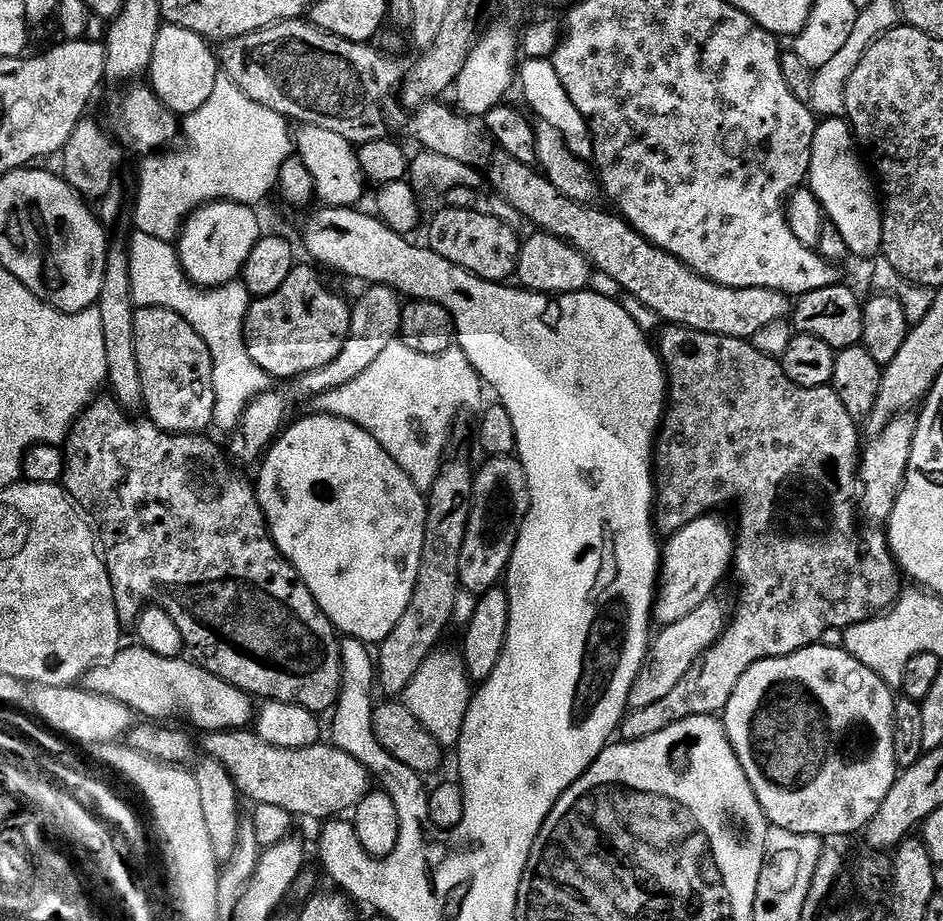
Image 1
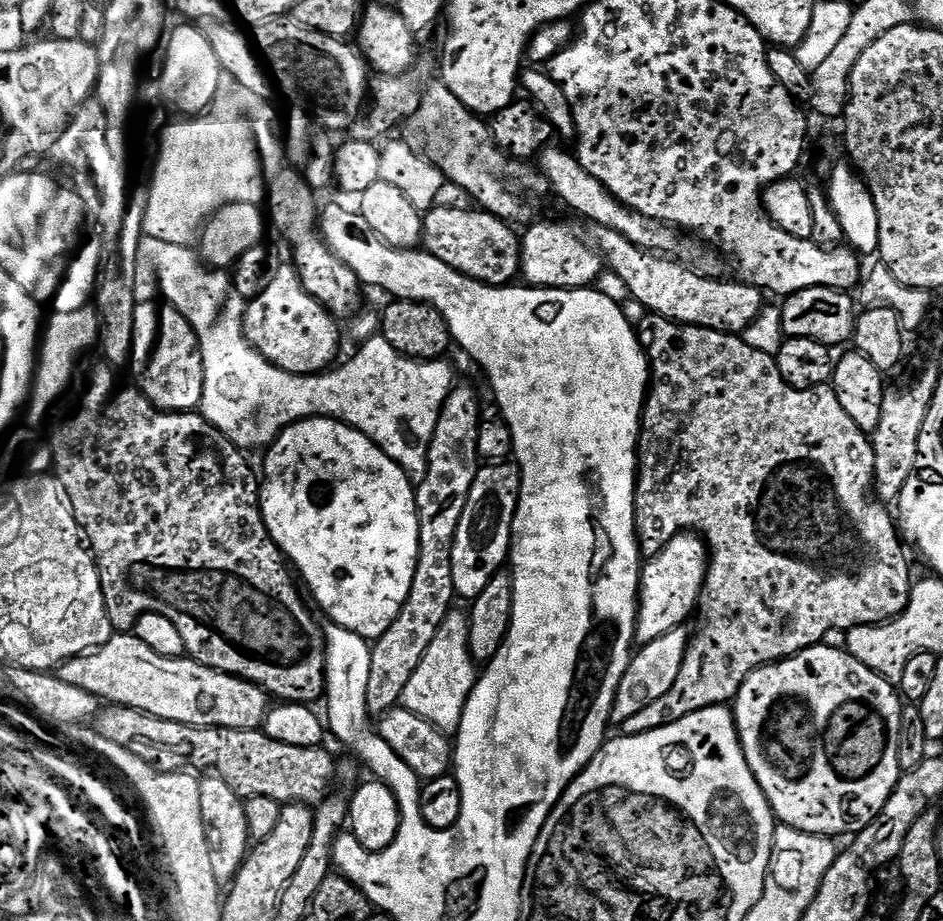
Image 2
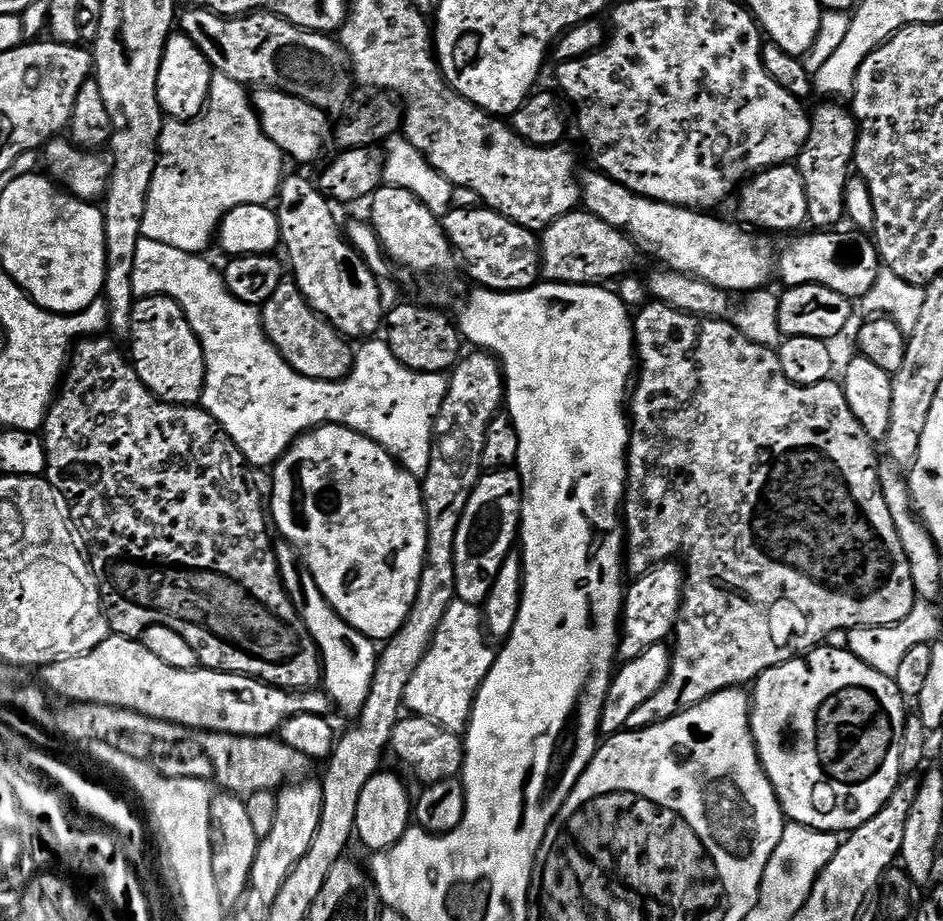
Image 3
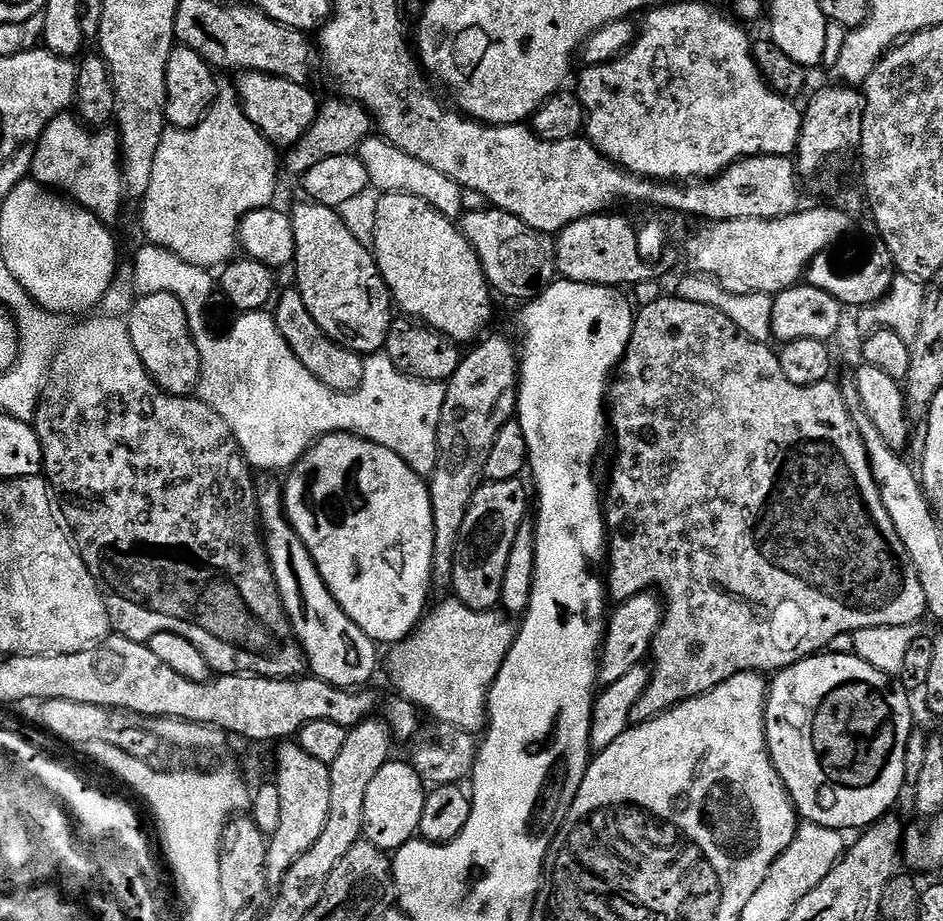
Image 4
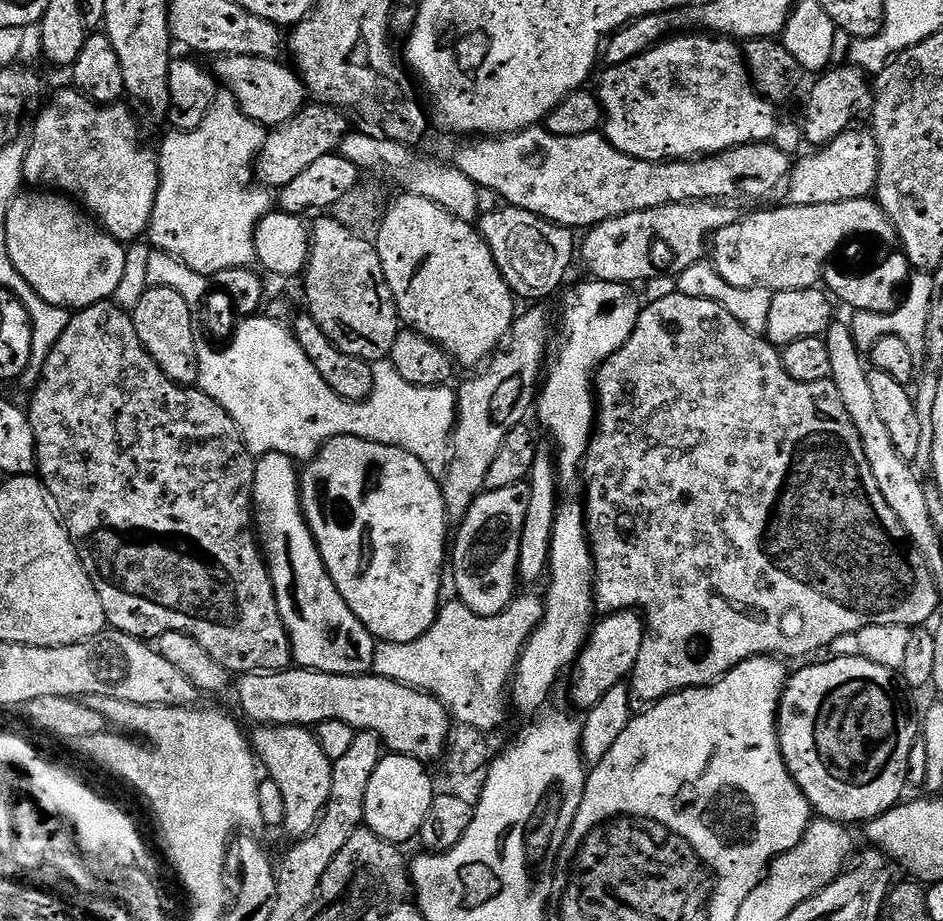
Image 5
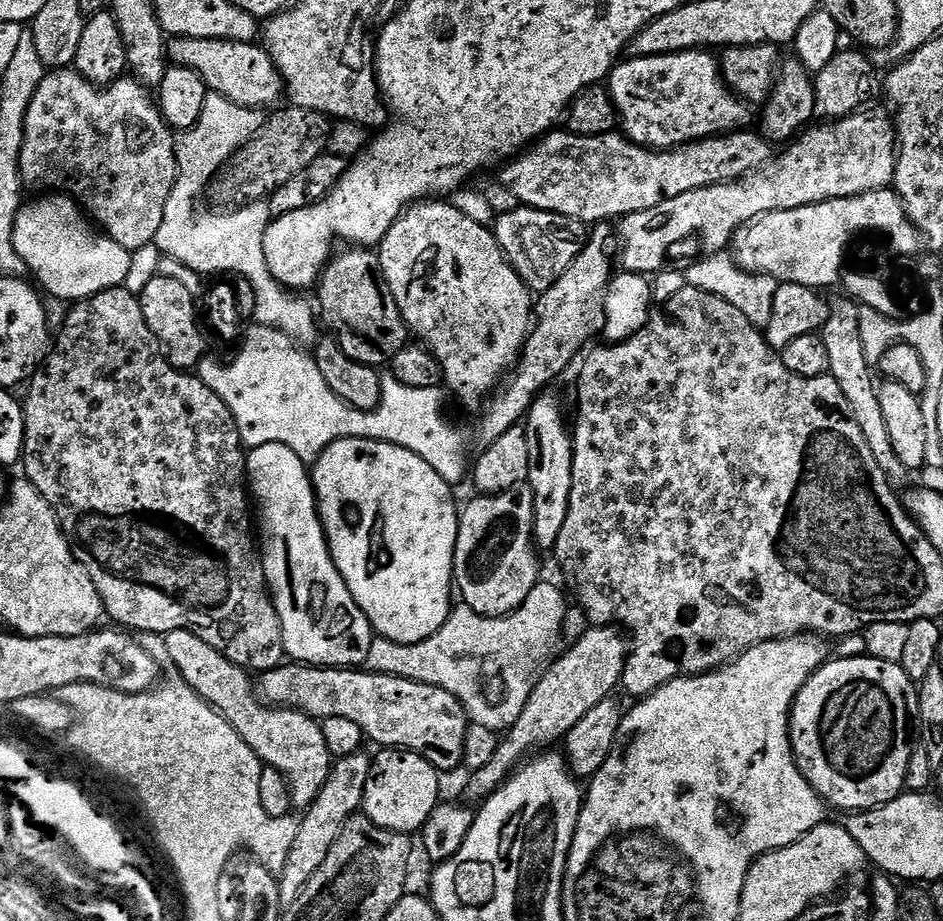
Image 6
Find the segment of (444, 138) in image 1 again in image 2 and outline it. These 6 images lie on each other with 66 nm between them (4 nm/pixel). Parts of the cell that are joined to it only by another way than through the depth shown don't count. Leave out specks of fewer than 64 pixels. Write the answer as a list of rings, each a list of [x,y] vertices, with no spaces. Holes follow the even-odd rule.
[[[601,228],[596,234],[595,243],[603,255],[605,265],[626,282],[631,299],[640,302],[657,317],[719,332],[743,334],[750,322],[754,322],[766,307],[765,293],[750,283],[731,284],[725,278],[700,276],[679,260],[661,256],[658,252],[647,252],[645,248],[634,246],[630,238],[624,238],[609,228]]]

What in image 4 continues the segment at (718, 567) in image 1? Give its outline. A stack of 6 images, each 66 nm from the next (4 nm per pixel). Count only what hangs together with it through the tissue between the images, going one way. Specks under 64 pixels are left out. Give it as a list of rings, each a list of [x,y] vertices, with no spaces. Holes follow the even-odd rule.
[[[655,591],[640,592],[628,600],[619,601],[606,620],[604,642],[600,646],[599,683],[604,686],[613,684],[630,670],[641,667],[649,659],[652,643],[663,621],[664,606]]]

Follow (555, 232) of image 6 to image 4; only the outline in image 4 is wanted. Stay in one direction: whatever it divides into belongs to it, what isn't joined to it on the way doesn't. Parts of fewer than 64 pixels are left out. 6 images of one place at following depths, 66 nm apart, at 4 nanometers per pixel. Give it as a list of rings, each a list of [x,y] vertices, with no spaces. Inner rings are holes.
[[[493,207],[487,211],[468,210],[462,216],[464,237],[478,254],[485,278],[499,295],[535,297],[557,279],[556,240],[549,233],[526,226],[514,214]]]

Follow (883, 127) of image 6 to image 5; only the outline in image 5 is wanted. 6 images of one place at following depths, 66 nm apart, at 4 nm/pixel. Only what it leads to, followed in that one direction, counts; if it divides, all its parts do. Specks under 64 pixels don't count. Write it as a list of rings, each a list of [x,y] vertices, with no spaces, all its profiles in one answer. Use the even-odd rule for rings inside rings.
[[[849,130],[834,138],[824,147],[809,151],[809,156],[801,155],[792,165],[786,181],[789,201],[802,206],[833,204],[847,200],[863,200],[871,197],[876,190],[880,151],[876,137],[871,131],[856,132]],[[693,200],[687,204],[667,204],[650,212],[635,212],[629,216],[607,219],[583,235],[585,238],[581,239],[578,250],[580,259],[597,280],[629,286],[635,285],[634,282],[642,284],[658,274],[651,256],[652,244],[656,239],[668,247],[677,269],[683,270],[701,259],[700,243],[704,236],[711,237],[719,228],[732,224],[734,213],[728,208],[731,207],[724,202]]]

